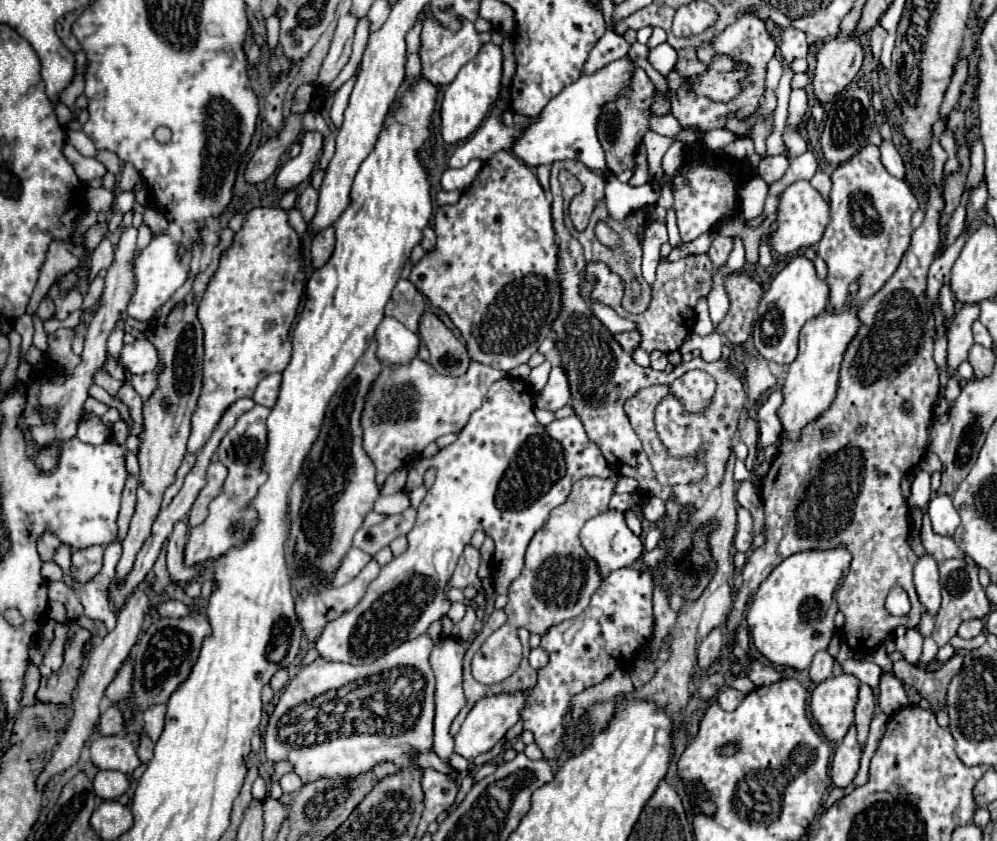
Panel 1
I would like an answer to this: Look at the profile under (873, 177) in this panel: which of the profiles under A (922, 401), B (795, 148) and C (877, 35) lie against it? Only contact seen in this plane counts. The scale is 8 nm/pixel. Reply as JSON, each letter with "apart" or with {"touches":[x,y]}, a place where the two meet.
{"A":{"touches":[893,272]},"B":"apart","C":"apart"}

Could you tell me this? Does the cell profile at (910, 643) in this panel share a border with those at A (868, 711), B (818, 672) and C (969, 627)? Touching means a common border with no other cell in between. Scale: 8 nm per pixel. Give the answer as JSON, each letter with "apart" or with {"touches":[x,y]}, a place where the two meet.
{"A":"apart","B":"apart","C":"apart"}

